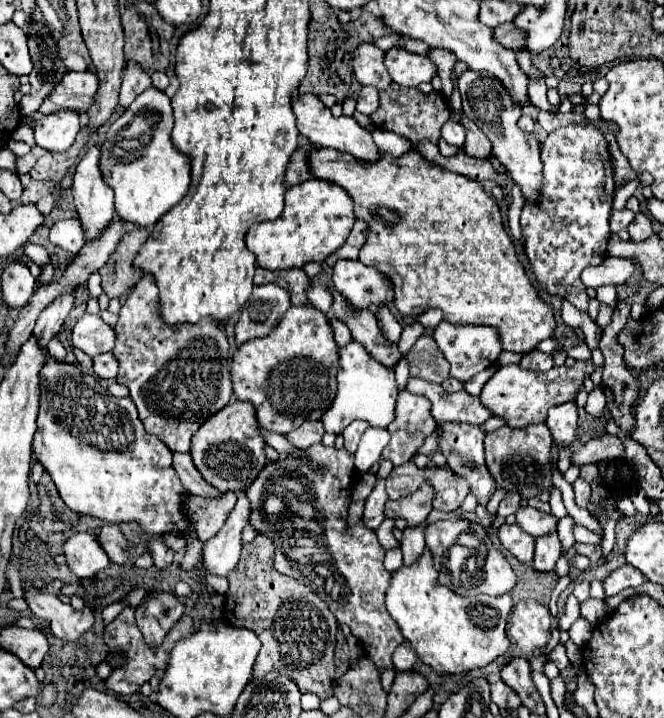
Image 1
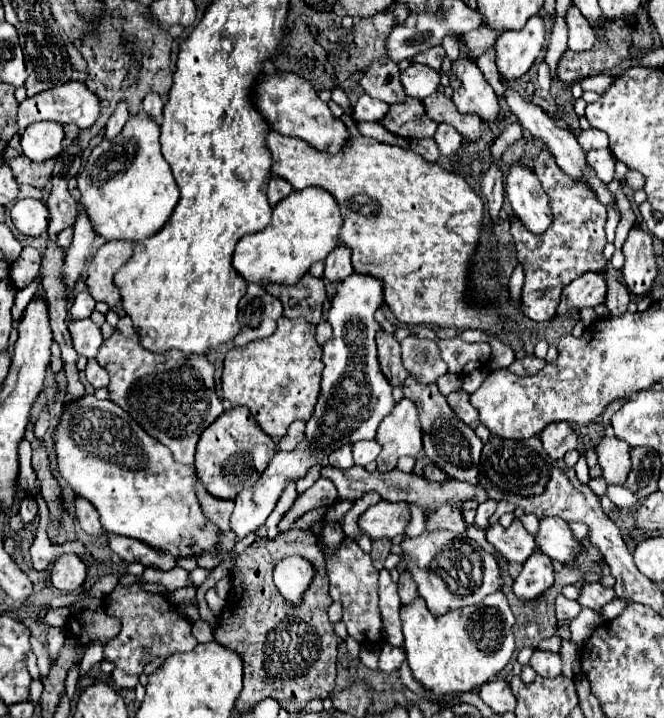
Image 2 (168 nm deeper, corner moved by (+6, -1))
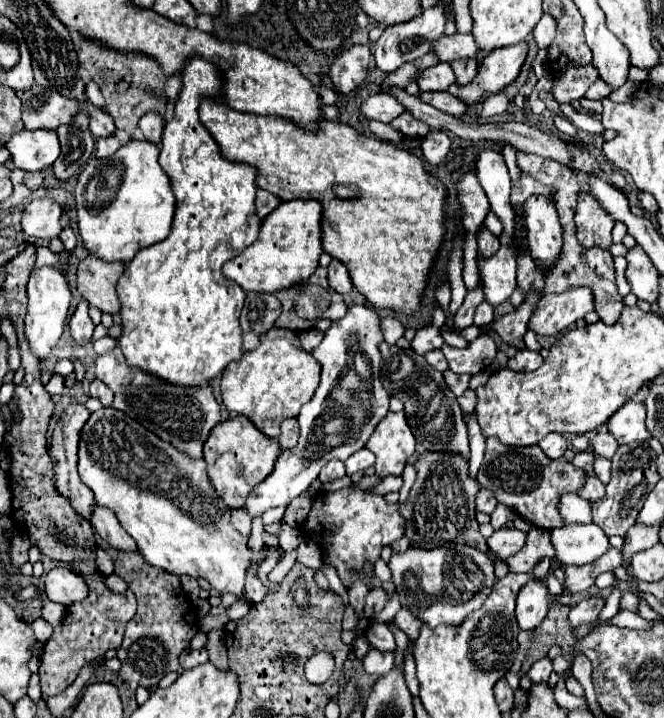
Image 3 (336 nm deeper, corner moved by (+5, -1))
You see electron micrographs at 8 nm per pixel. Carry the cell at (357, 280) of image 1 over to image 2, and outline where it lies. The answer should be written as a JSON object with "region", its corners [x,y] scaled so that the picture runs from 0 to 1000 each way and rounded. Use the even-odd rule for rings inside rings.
{"region":[[[530,380],[509,394],[494,433],[494,450],[500,453],[503,467],[485,481],[485,503],[491,508],[485,517],[485,545],[473,578],[461,586],[461,609],[449,625],[437,631],[416,631],[395,664],[380,678],[364,681],[355,689],[355,706],[346,720],[346,740],[355,745],[355,753],[364,753],[373,742],[383,742],[392,731],[398,731],[416,706],[431,667],[458,664],[464,650],[485,642],[518,617],[563,611],[572,586],[593,570],[596,558],[590,553],[590,536],[584,536],[584,528],[572,519],[563,478],[566,464],[575,458],[563,444],[566,430],[578,425],[575,397],[578,394],[569,386],[545,380]]]}

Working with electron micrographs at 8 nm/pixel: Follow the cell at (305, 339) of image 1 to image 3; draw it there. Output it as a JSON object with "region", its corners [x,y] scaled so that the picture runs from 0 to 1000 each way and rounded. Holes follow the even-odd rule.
{"region":[[[411,455],[393,469],[387,486],[372,489],[360,506],[345,506],[336,517],[336,561],[345,575],[372,581],[393,603],[417,611],[423,586],[447,581],[450,570],[468,558],[477,542],[480,514],[471,494],[453,486],[444,461]]]}

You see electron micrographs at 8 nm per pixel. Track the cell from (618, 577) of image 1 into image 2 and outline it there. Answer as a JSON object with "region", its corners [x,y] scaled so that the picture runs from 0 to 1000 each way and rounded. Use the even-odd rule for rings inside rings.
{"region":[[[883,812],[877,818],[877,829],[873,829],[870,840],[877,845],[889,845],[889,848],[901,851],[913,840],[919,840],[922,834],[925,834],[925,820],[922,818],[910,818],[907,812]]]}

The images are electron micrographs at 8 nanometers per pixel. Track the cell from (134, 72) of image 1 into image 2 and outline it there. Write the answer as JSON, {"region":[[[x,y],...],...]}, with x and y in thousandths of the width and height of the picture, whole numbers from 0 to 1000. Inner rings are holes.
{"region":[[[178,141],[178,149],[175,149],[175,155],[169,157],[169,163],[166,163],[163,174],[160,174],[160,191],[163,194],[175,191],[181,185],[181,180],[187,177],[190,166],[193,166],[193,143],[190,141]]]}

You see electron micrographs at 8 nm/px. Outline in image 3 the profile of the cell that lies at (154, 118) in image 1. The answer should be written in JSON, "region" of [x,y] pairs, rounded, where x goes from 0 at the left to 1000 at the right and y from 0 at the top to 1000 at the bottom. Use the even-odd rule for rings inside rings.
{"region":[[[194,196],[161,224],[140,221],[131,227],[125,241],[119,244],[119,252],[113,260],[113,277],[116,277],[119,327],[125,333],[128,347],[137,355],[143,355],[161,366],[182,364],[182,366],[194,369],[209,347],[233,341],[255,327],[261,294],[264,294],[264,274],[258,266],[258,255],[255,255],[248,238],[242,235],[236,219],[239,219],[239,208],[230,199]]]}

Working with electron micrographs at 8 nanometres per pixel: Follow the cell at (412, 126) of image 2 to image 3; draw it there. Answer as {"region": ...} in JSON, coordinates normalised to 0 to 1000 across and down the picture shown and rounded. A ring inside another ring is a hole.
{"region":[[[607,157],[607,160],[601,160],[598,166],[592,166],[589,174],[592,174],[598,182],[604,182],[607,188],[613,188],[613,191],[640,191],[640,188],[646,185],[643,171],[625,166],[625,163],[616,160],[616,157]]]}

